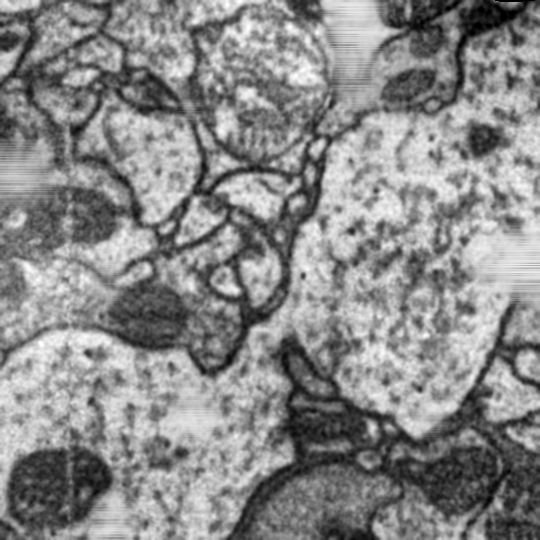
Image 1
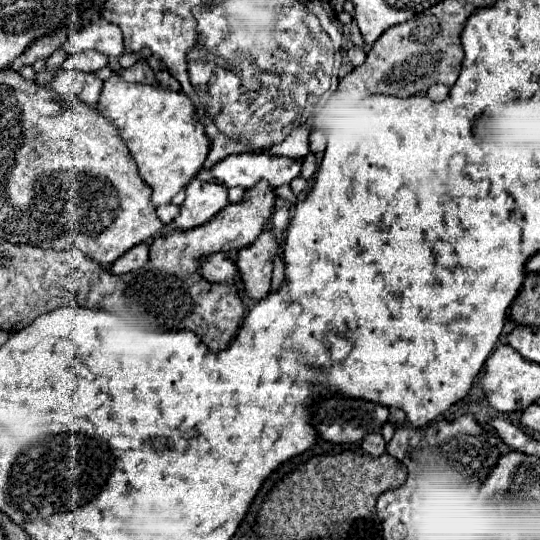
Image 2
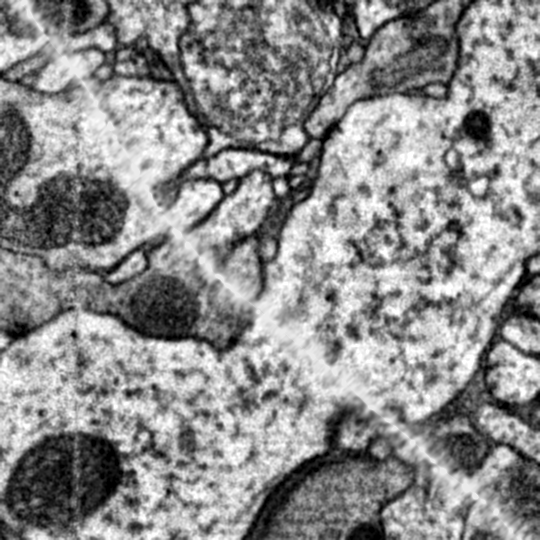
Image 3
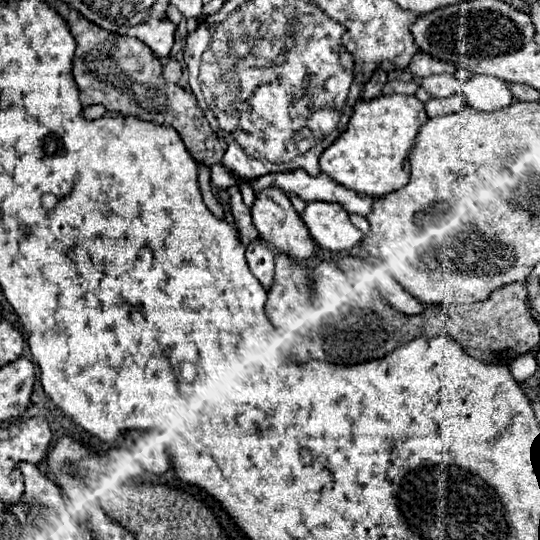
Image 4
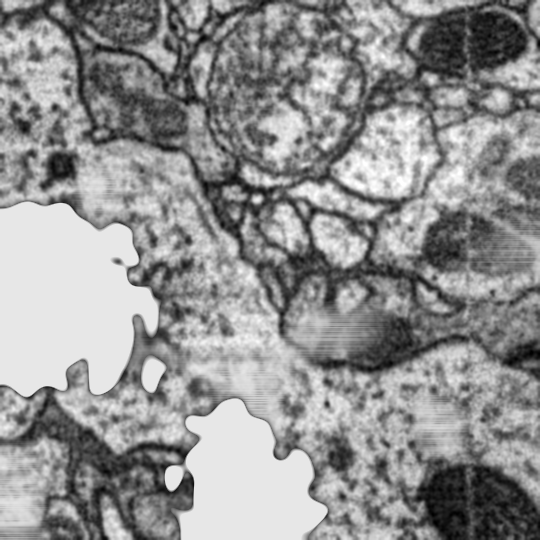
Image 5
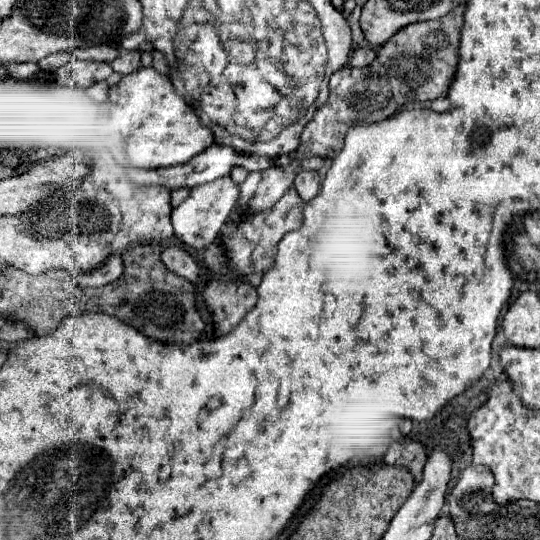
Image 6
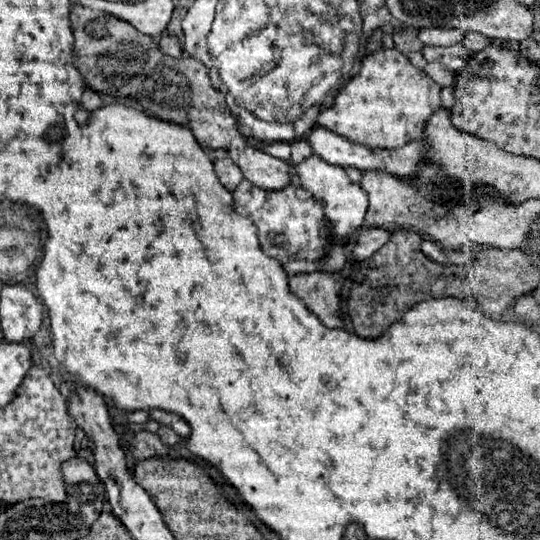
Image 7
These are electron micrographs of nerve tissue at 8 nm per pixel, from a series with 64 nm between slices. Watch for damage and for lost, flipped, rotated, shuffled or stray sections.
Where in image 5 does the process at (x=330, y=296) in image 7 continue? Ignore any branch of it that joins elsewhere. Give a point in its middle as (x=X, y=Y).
(x=306, y=322)

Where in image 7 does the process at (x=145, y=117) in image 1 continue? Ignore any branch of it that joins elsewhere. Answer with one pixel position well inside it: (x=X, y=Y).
(x=385, y=105)

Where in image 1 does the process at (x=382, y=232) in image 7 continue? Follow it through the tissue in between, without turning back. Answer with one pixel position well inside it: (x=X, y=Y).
(x=224, y=281)

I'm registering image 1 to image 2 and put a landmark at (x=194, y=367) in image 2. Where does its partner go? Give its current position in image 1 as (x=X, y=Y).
(x=191, y=383)

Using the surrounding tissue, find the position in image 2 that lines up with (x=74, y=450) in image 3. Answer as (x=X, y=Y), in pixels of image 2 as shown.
(x=70, y=446)

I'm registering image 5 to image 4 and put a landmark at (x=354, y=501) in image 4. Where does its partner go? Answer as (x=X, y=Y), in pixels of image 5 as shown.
(x=383, y=502)

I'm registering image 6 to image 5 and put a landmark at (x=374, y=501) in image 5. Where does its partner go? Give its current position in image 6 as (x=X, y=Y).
(x=168, y=471)

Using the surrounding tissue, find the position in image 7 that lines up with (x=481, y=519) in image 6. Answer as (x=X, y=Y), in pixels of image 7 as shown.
(x=69, y=513)

